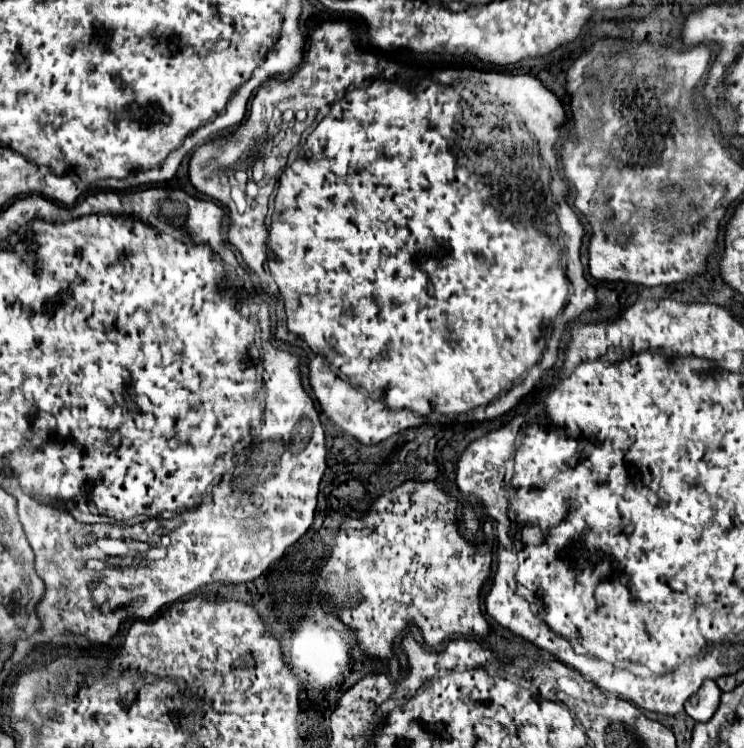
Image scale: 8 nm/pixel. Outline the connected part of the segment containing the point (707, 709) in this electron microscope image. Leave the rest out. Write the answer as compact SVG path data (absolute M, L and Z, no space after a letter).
M706 681L702 689L696 693L696 697L686 701L686 713L698 723L708 721L720 705L720 695L722 691L716 685L716 681Z

